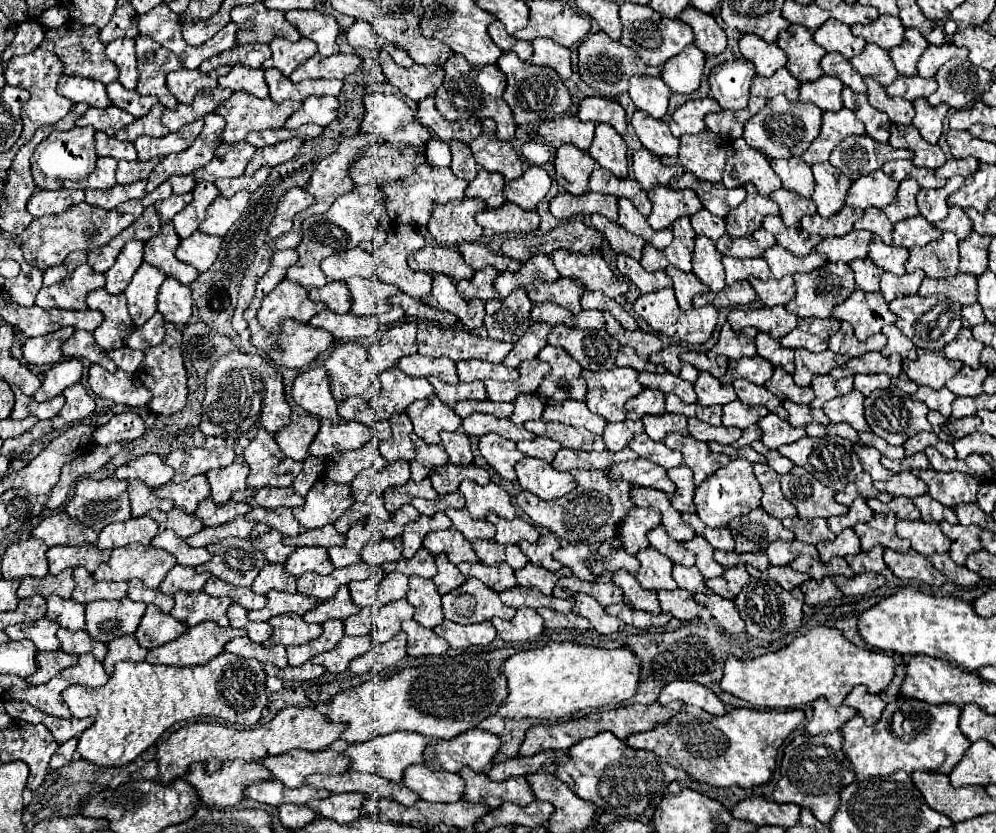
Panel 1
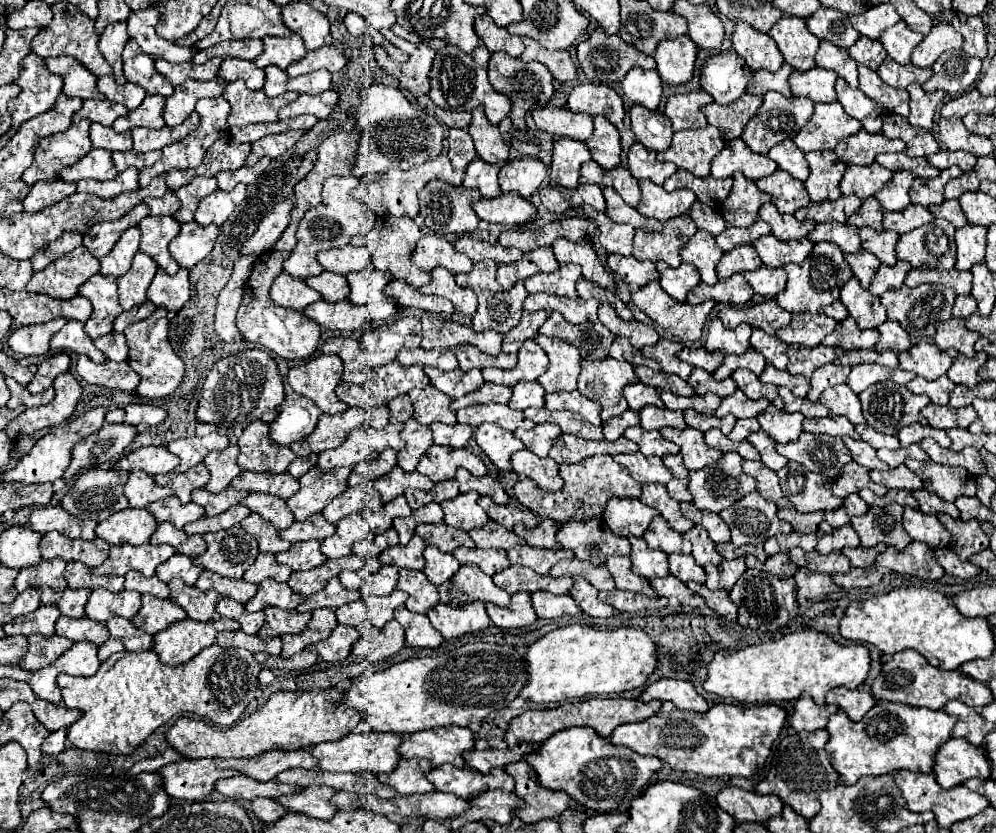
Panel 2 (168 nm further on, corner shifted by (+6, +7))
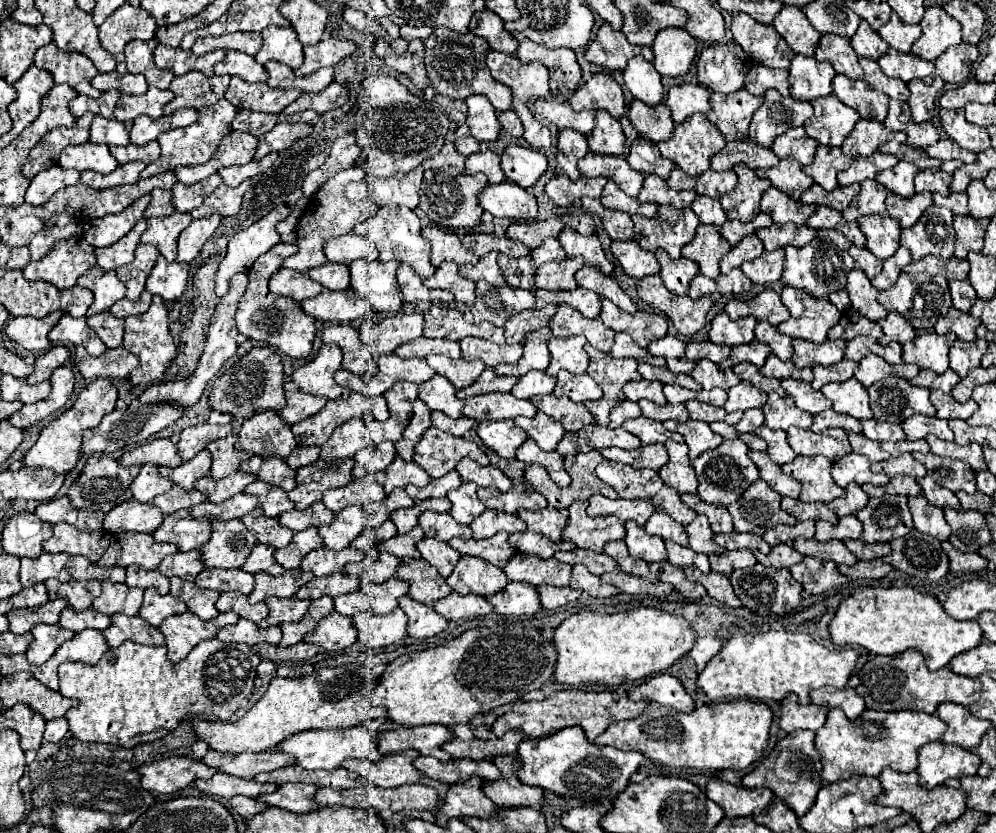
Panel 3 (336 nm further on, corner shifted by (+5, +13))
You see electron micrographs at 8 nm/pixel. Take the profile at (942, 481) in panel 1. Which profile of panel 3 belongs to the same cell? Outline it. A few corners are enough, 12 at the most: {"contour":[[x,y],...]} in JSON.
{"contour":[[916,452],[928,476],[952,492],[976,492],[976,472],[952,458]]}

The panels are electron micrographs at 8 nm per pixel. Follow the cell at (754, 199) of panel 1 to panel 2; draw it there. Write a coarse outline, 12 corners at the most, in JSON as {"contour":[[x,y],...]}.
{"contour":[[735,172],[721,214],[727,226],[751,226],[769,200]]}

